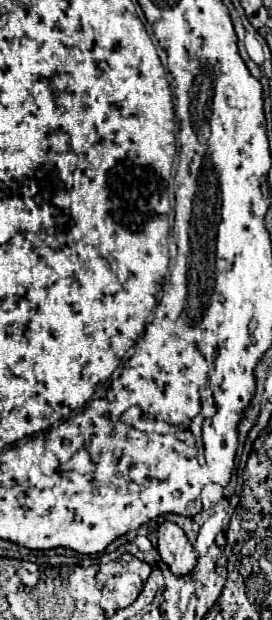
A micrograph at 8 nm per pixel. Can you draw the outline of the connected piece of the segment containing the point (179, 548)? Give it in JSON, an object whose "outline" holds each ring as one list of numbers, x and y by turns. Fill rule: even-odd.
{"outline":[[167,521,167,523,159,525,157,535,159,535,157,551,163,559,163,563,177,577,189,575,193,571,193,567,197,565,197,557,195,557,195,549,189,543,183,529,179,529,175,523]]}

